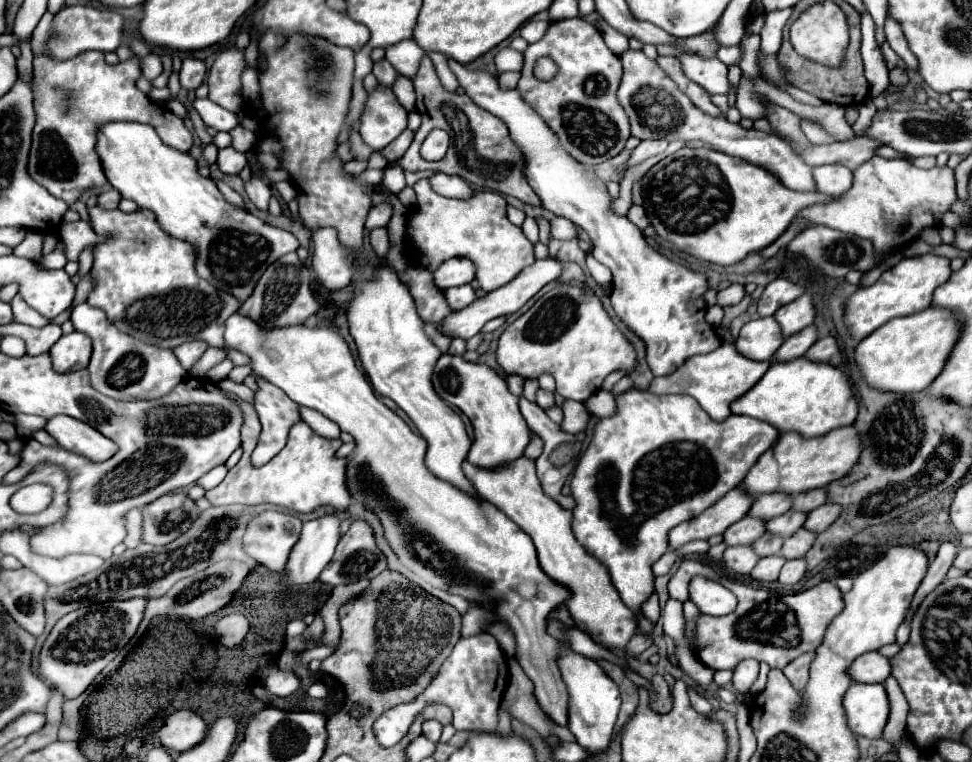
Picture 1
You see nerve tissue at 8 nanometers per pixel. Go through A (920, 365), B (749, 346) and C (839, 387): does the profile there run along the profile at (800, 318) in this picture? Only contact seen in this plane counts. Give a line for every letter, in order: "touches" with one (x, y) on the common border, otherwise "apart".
A: apart
B: touches (778, 327)
C: apart

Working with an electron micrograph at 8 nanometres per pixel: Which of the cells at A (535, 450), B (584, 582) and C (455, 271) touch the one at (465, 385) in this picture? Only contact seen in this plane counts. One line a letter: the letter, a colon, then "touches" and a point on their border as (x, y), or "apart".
A: touches (527, 443)
B: touches (494, 466)
C: apart

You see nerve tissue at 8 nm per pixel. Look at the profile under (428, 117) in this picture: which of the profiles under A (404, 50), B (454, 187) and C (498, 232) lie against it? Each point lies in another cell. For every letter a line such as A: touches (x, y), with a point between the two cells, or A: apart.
A: touches (416, 67)
B: touches (450, 174)
C: touches (491, 190)

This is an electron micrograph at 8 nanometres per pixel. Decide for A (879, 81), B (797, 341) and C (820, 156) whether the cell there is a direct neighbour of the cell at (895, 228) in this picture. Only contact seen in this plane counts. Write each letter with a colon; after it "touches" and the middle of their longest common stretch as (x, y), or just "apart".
A: apart
B: apart
C: touches (864, 162)

